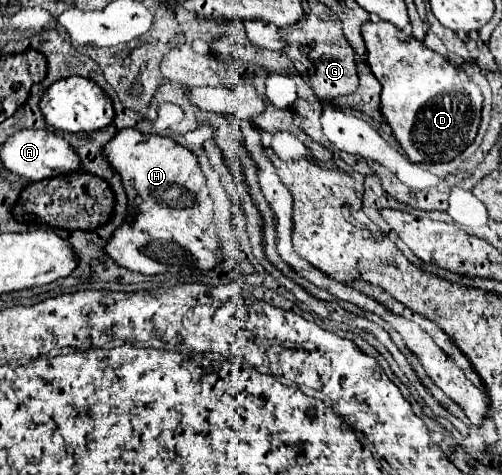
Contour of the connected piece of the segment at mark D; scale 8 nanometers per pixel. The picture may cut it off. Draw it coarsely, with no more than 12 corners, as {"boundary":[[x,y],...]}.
{"boundary":[[368,21],[382,115],[412,163],[458,157],[482,91],[462,67]]}

